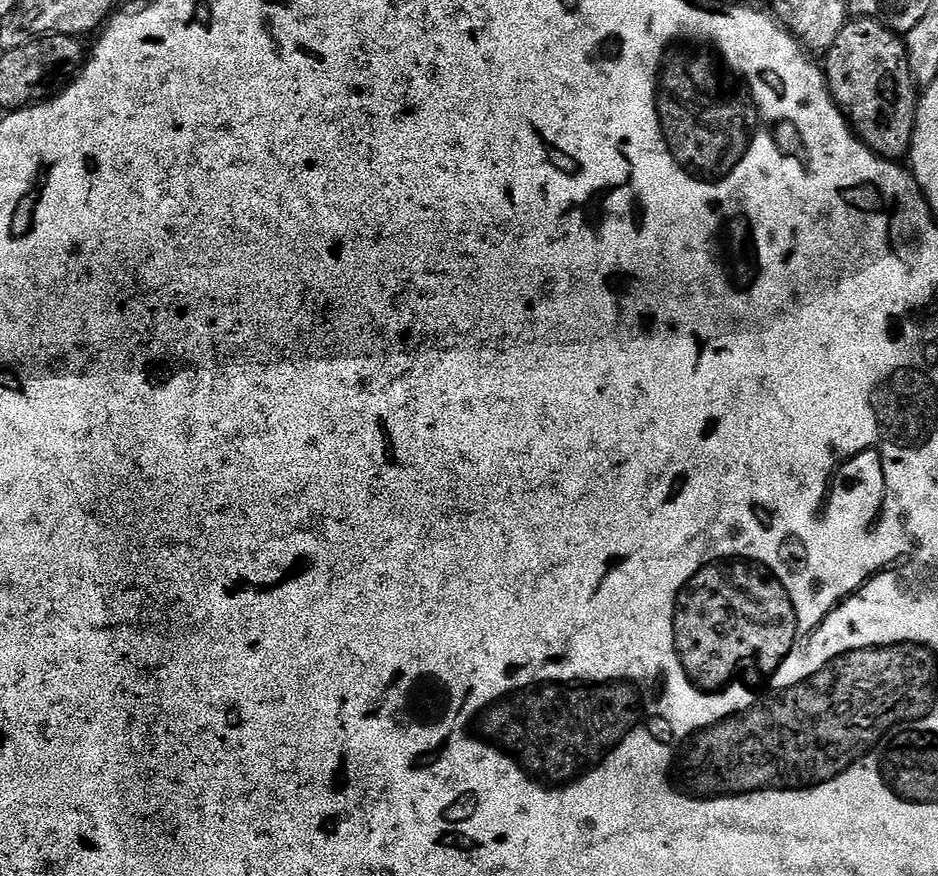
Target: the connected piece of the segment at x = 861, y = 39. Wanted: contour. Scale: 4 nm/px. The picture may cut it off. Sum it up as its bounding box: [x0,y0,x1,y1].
[822,18,918,162]

